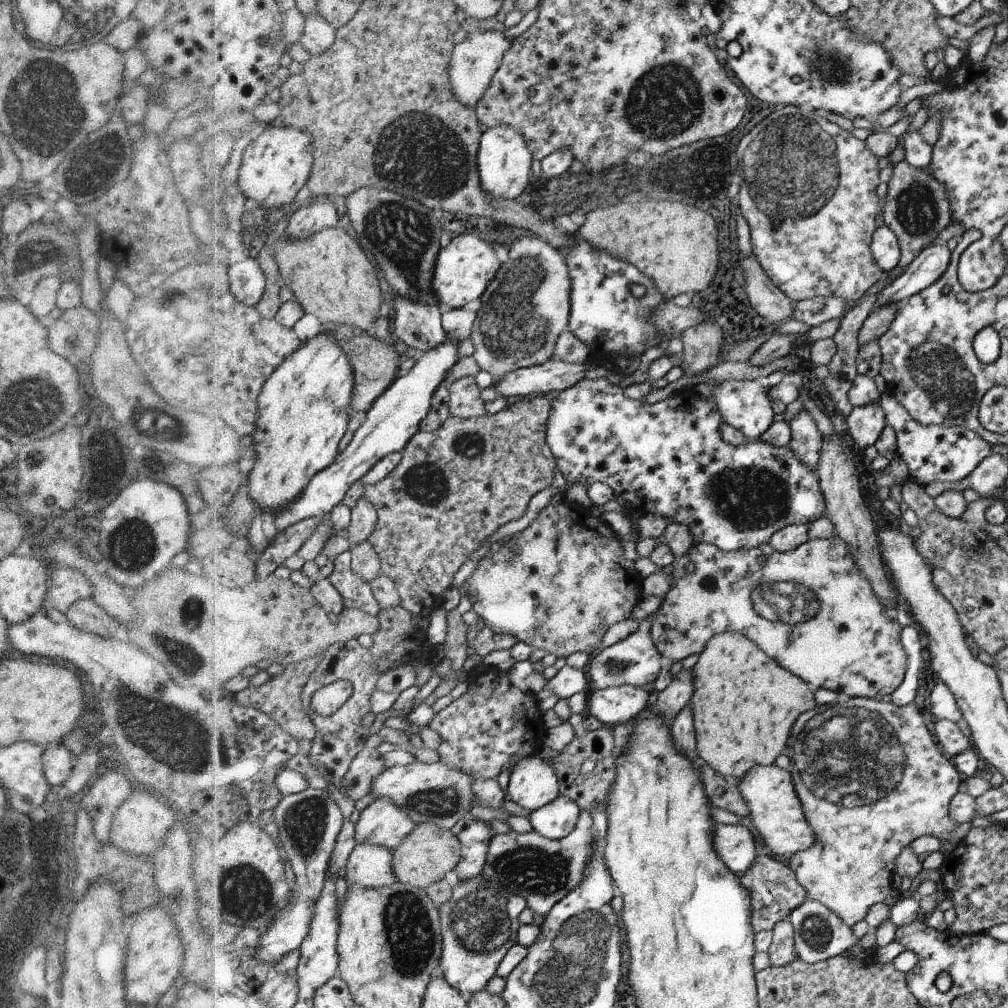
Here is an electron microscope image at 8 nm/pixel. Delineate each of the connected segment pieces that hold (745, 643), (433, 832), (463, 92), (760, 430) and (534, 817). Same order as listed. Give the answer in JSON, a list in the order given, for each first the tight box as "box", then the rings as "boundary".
[{"box":[689,631,816,780],"boundary":[[[738,631],[714,635],[699,654],[691,675],[694,690],[689,706],[697,738],[697,753],[704,762],[725,777],[740,780],[756,766],[774,765],[776,758],[784,752],[790,728],[798,714],[816,706],[814,692],[805,680],[794,673],[790,674],[788,669],[784,670],[753,640]]]},{"box":[394,823,461,889],"boundary":[[[422,823],[409,834],[409,838],[394,850],[394,868],[402,883],[427,889],[444,880],[450,870],[455,870],[461,860],[461,841],[454,832],[432,823]]]},{"box":[450,32,512,109],"boundary":[[[472,32],[462,43],[457,44],[453,61],[450,65],[451,83],[456,93],[457,101],[469,109],[474,109],[480,103],[482,96],[489,88],[498,68],[508,54],[512,40],[505,38],[502,32]]]},{"box":[695,380,774,440],"boundary":[[[729,380],[722,384],[700,382],[695,389],[707,399],[714,399],[718,407],[719,421],[728,423],[730,426],[743,432],[750,440],[758,440],[772,426],[774,412],[768,390],[760,385],[758,381]]]},{"box":[529,796,579,840],"boundary":[[[557,796],[552,803],[532,811],[529,819],[533,829],[542,836],[552,840],[560,840],[575,829],[579,806],[567,796]]]}]

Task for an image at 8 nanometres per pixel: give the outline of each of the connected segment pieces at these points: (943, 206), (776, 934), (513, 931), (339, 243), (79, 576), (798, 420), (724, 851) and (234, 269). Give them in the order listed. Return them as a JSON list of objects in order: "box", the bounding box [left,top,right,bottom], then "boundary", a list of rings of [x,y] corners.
[{"box":[884,161,952,274],"boundary":[[[900,161],[893,168],[892,178],[887,184],[884,224],[897,233],[901,247],[901,263],[898,263],[898,266],[889,274],[902,274],[904,266],[908,267],[920,252],[930,246],[930,242],[950,224],[952,208],[945,186],[935,179],[927,168],[917,169],[906,161]]]},{"box":[768,920,798,967],"boundary":[[[789,920],[777,922],[772,932],[773,941],[768,952],[772,966],[781,967],[798,959],[792,923]]]},{"box":[441,874,527,994],"boundary":[[[480,874],[473,879],[460,881],[453,899],[441,909],[445,950],[441,962],[444,976],[462,994],[476,994],[485,989],[486,984],[496,975],[496,969],[501,960],[510,956],[510,948],[518,948],[518,931],[522,925],[518,922],[520,912],[526,908],[527,902],[514,892],[504,888],[502,884],[486,880]]]},{"box":[275,224,382,332],"boundary":[[[344,224],[336,228],[326,229],[305,241],[296,241],[285,235],[275,248],[275,256],[287,285],[292,288],[294,298],[300,301],[305,311],[314,314],[323,324],[340,322],[341,324],[354,324],[366,332],[372,328],[382,316],[382,282],[380,273],[376,270],[374,262],[368,258],[366,249],[360,246],[346,230]]]},{"box":[47,566,94,614],"boundary":[[[68,566],[56,569],[47,581],[47,587],[47,598],[52,600],[62,614],[65,614],[71,604],[92,597],[94,592],[88,573]]]},{"box":[788,410,823,472],"boundary":[[[801,410],[798,416],[790,422],[791,439],[788,447],[796,454],[804,464],[816,472],[823,436],[816,426],[815,420],[808,411]]]},{"box":[713,823,757,876],"boundary":[[[717,823],[713,828],[714,848],[728,868],[739,876],[746,874],[756,862],[757,837],[748,823]]]},{"box":[229,252,266,307],"boundary":[[[236,252],[229,273],[232,292],[239,302],[251,307],[260,304],[260,300],[266,294],[266,273],[258,259],[244,257]]]}]

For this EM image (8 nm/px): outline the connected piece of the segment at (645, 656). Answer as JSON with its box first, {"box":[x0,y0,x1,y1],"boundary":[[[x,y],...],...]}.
{"box":[586,618,662,690],"boundary":[[[651,618],[639,622],[638,630],[616,644],[603,648],[601,652],[592,658],[586,668],[586,675],[590,682],[589,690],[607,689],[612,686],[632,685],[635,687],[651,688],[658,678],[662,666],[660,666],[661,652],[653,643],[651,636]]]}

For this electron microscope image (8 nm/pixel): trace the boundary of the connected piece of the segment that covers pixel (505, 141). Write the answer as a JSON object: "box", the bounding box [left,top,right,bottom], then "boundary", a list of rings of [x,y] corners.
{"box":[477,125,533,201],"boundary":[[[508,125],[488,129],[481,134],[477,156],[481,187],[487,192],[487,196],[514,201],[524,194],[530,180],[533,155],[520,130]]]}

